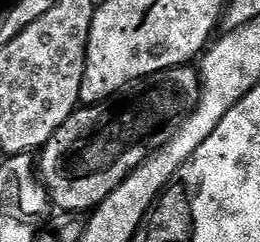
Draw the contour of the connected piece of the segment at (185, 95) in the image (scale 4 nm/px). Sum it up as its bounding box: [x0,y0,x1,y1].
[39,64,201,212]

